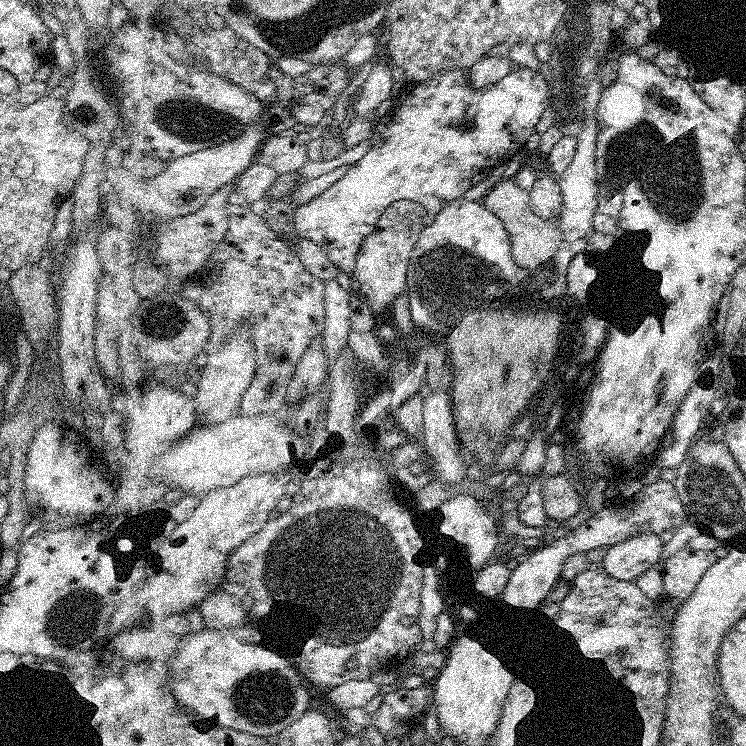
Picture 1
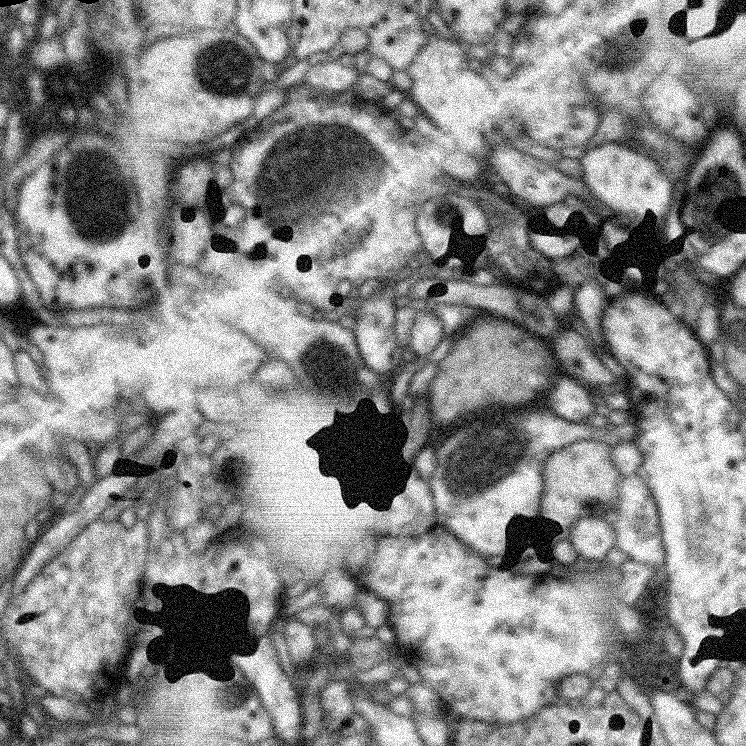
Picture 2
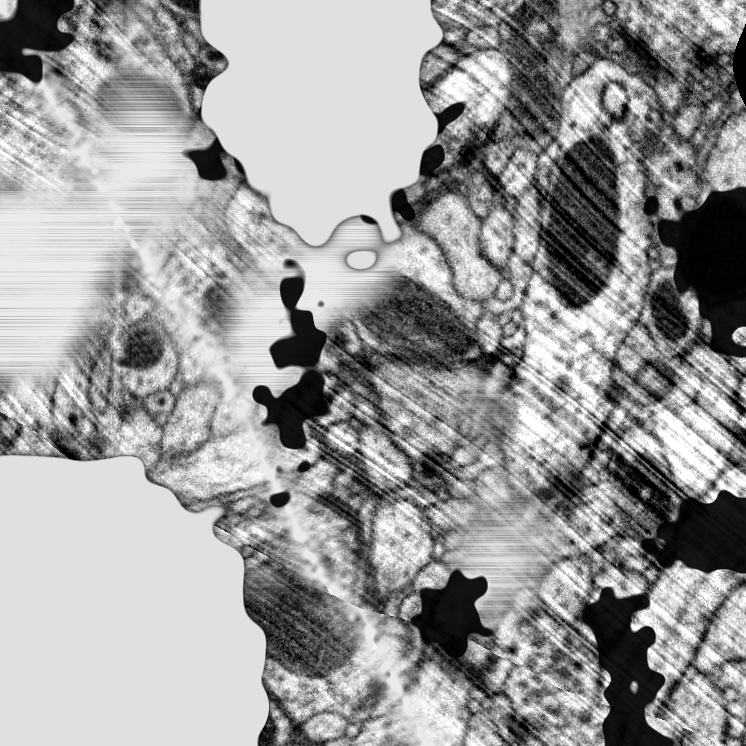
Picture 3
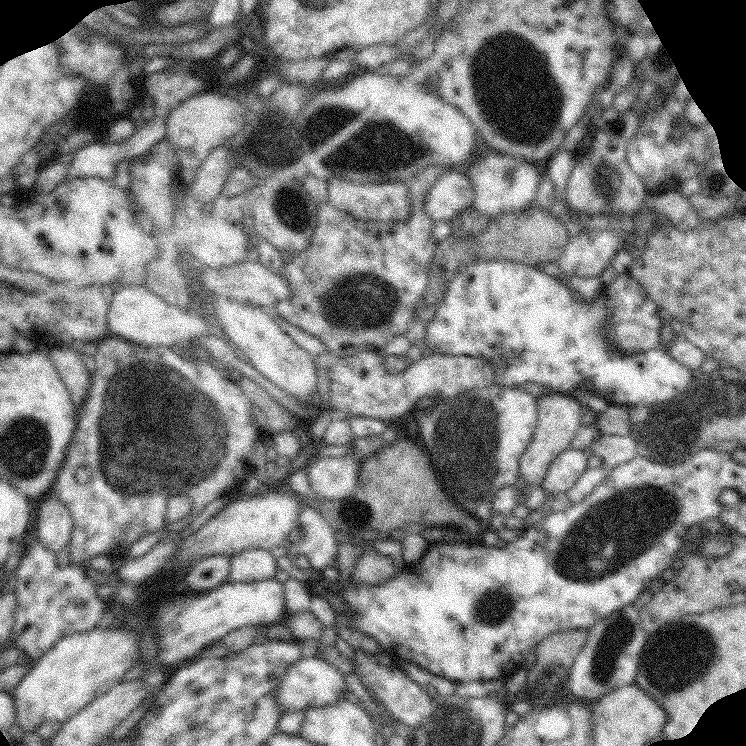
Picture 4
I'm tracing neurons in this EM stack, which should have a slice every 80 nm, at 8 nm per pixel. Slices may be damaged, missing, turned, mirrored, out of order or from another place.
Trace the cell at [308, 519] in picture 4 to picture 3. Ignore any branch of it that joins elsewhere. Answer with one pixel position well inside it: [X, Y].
[446, 515]

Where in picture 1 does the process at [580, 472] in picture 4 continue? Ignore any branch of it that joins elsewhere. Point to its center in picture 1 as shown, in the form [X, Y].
[547, 194]

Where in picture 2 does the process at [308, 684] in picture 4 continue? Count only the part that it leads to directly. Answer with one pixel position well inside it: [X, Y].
[623, 179]

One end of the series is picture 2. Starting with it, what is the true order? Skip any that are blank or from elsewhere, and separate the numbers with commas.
2, 1, 3, 4

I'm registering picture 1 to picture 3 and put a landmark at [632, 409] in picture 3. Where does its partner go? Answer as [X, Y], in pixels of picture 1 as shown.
[717, 395]

